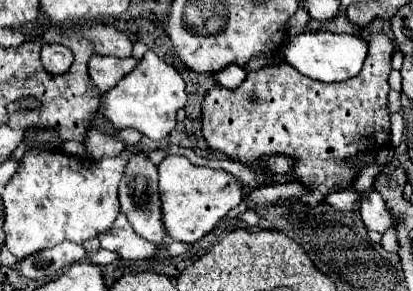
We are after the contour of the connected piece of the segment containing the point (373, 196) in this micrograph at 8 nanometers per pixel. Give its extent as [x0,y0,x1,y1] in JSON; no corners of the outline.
[361,191,395,233]

